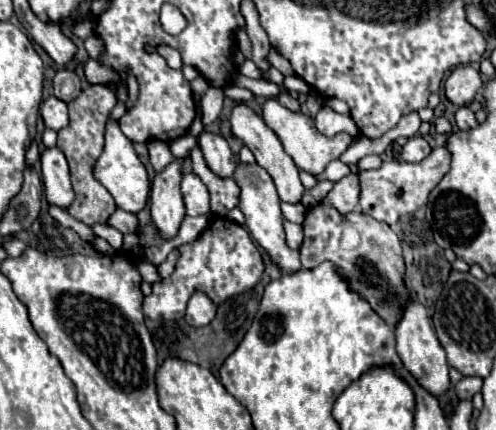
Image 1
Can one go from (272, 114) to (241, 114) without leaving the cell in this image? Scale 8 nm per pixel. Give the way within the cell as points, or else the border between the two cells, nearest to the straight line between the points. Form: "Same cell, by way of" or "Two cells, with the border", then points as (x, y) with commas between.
Two cells, with the border (258, 110), (265, 124), (279, 136), (285, 152), (293, 158), (293, 162), (295, 162), (298, 168)

